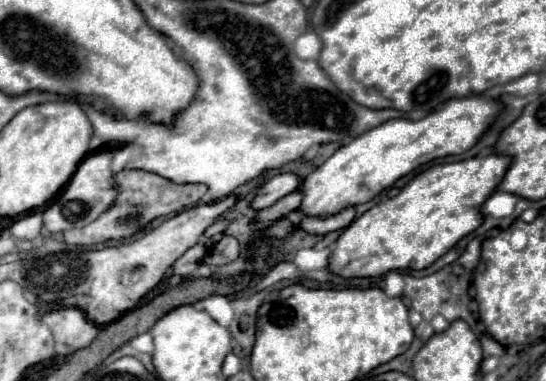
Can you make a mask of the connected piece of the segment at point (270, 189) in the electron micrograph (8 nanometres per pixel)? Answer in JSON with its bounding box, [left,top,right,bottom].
[253,174,301,210]

